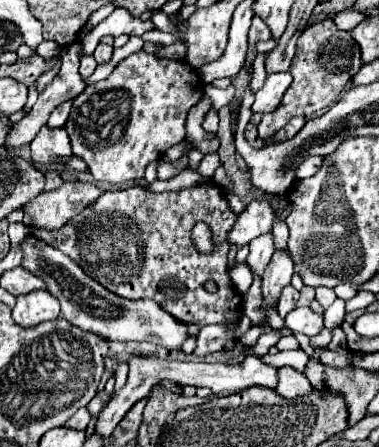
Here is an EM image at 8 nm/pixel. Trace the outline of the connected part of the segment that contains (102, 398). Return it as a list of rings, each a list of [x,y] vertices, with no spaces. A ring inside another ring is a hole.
[[[102,390],[102,392],[98,392],[98,394],[90,400],[88,410],[90,410],[90,414],[92,414],[94,418],[100,414],[100,410],[102,410],[102,406],[108,402],[108,398],[110,398],[110,394],[108,394],[106,390]]]

